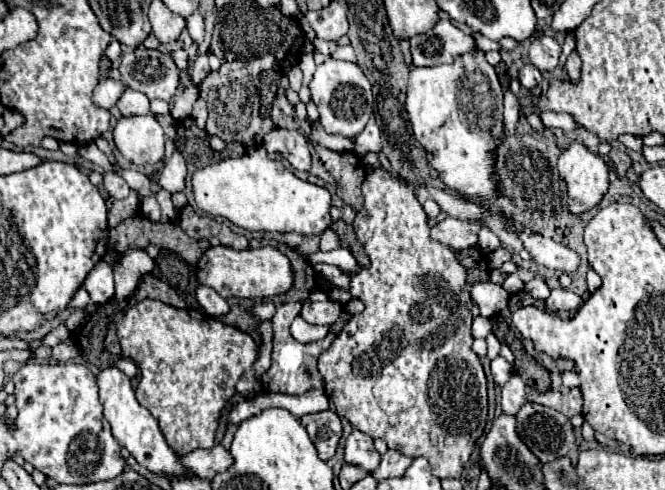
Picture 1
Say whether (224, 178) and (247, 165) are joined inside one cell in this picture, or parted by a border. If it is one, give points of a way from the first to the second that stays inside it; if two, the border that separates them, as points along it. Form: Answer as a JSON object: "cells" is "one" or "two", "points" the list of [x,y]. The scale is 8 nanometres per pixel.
{"cells":"one","points":[[235,173]]}

